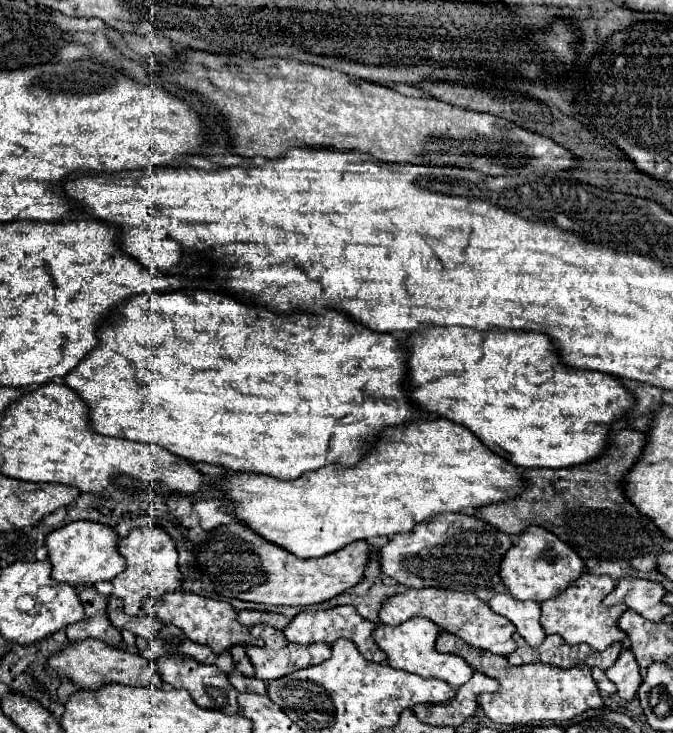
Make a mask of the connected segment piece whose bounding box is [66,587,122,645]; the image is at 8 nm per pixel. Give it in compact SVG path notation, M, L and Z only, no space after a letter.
M84 587L84 591L80 593L80 601L86 609L86 615L82 621L66 627L66 635L70 643L80 643L84 639L100 639L108 645L118 645L122 641L122 635L108 621L108 615L106 615L108 599L100 595L94 587Z

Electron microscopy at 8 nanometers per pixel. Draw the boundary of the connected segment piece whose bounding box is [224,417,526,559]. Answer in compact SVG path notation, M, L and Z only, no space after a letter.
M430 417L428 421L420 421L420 425L408 425L408 429L396 429L396 433L384 433L384 441L380 441L380 445L376 445L376 453L368 453L368 461L360 461L360 465L356 465L356 469L332 469L332 465L326 465L324 469L312 471L312 473L304 473L300 479L296 481L280 481L280 479L272 479L266 475L254 475L254 473L242 473L242 471L226 471L228 473L228 485L224 485L224 491L228 495L228 499L234 503L236 507L236 515L240 521L244 521L248 527L252 527L258 535L262 535L264 539L288 549L290 553L294 553L296 557L308 559L308 557L324 557L330 553L336 553L338 549L360 541L360 539L370 539L376 535L384 535L384 537L394 537L398 533L408 533L412 531L418 523L440 515L440 513L474 513L484 505L492 505L492 503L504 503L510 501L514 497L518 497L520 493L526 491L526 479L520 475L520 469L516 465L512 465L508 459L496 455L494 451L490 451L468 427L452 423L450 419L444 417Z

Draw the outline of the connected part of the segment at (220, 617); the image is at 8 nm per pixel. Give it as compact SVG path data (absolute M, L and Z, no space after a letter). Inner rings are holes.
M174 591L174 593L166 593L162 597L162 601L158 601L154 605L154 613L160 621L180 627L192 641L208 645L216 655L230 649L232 645L246 643L250 639L248 627L244 627L236 621L236 613L230 607L230 603L226 603L226 601L208 599L208 597L202 597L196 593L188 593L188 591Z

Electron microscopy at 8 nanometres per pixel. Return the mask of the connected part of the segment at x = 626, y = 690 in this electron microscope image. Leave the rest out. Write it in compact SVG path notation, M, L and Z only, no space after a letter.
M622 649L618 661L606 671L608 679L612 683L616 683L618 687L618 695L626 701L634 699L636 697L636 689L640 687L640 667L638 667L638 661L634 657L634 653L630 649Z

